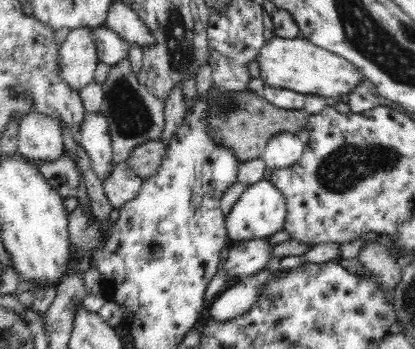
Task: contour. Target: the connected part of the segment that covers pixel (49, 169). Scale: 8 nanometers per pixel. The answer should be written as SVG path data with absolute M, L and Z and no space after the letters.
M67 151L58 159L38 165L38 167L62 199L77 197L78 189L80 189L80 170L77 161L72 159Z

